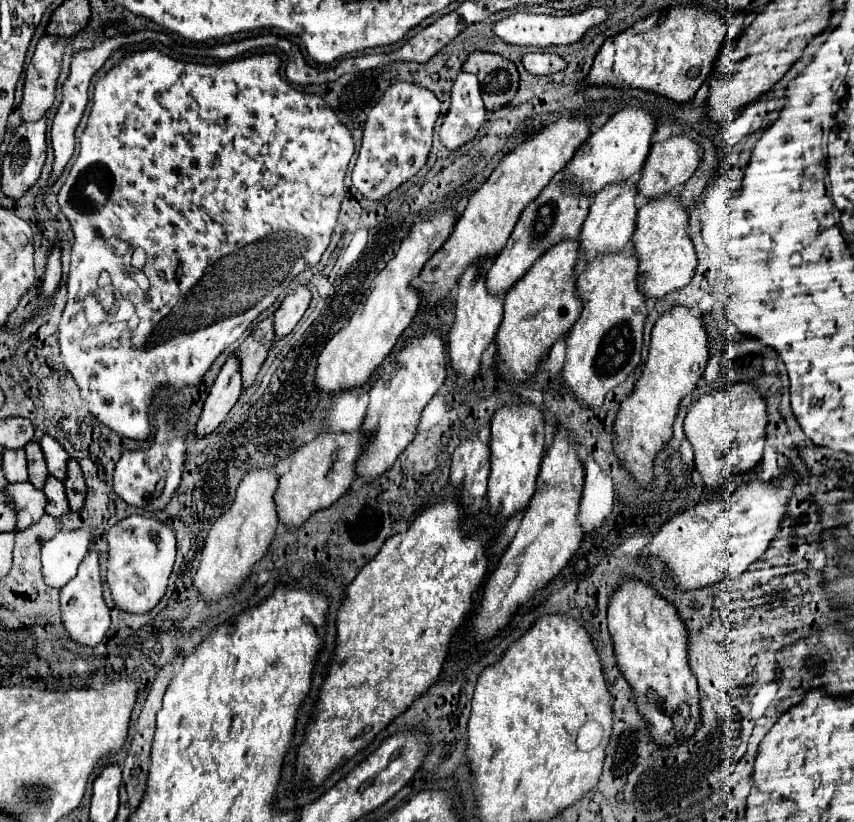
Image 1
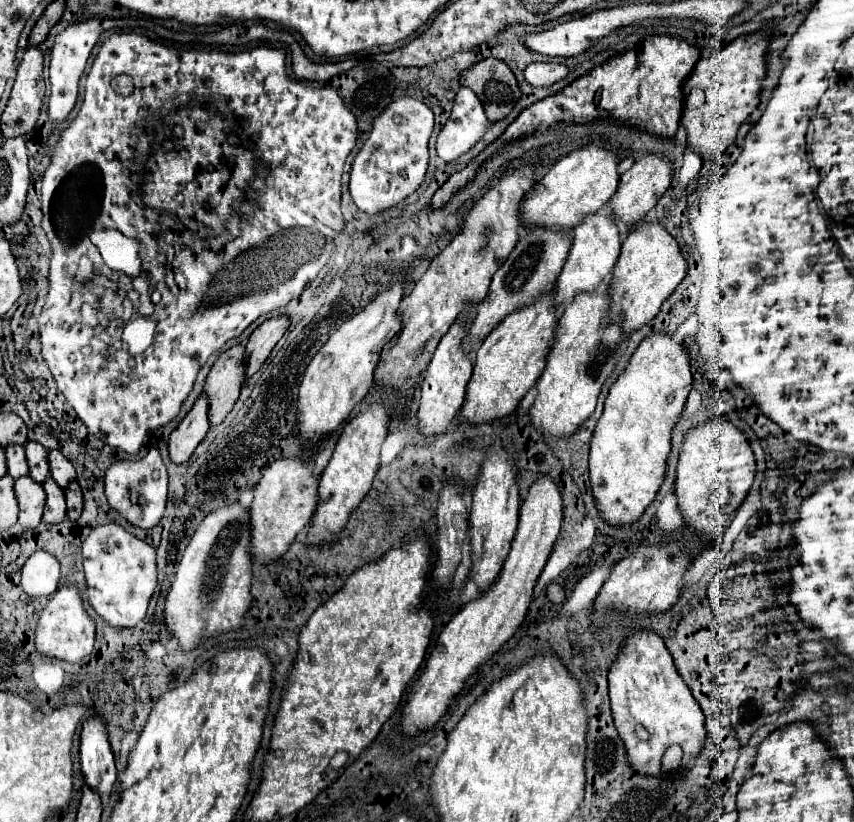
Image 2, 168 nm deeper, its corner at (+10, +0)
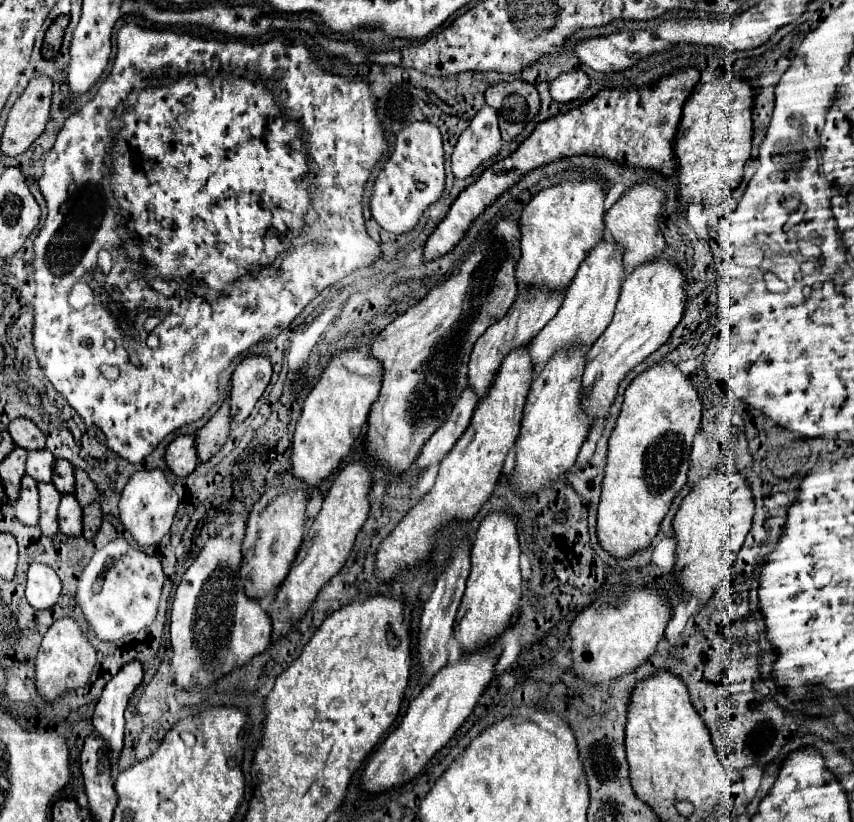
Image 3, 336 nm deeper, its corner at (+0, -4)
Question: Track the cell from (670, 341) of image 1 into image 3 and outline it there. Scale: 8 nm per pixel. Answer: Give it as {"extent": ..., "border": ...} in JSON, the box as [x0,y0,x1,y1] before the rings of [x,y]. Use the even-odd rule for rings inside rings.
{"extent":[598,360,702,558],"border":[[[660,360],[654,368],[638,374],[624,392],[622,410],[616,420],[616,428],[608,440],[606,470],[602,480],[602,498],[598,504],[598,540],[604,550],[616,558],[626,558],[632,552],[646,548],[656,536],[662,518],[666,516],[674,496],[686,484],[686,474],[690,466],[690,446],[700,426],[702,402],[698,390],[682,370],[668,362]]]}

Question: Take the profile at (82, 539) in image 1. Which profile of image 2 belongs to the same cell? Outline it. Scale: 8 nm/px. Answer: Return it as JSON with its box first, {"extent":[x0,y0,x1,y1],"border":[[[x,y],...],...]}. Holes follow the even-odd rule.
{"extent":[20,552,60,596],"border":[[[34,552],[20,570],[22,590],[28,596],[50,596],[56,592],[60,578],[60,564],[48,552]]]}

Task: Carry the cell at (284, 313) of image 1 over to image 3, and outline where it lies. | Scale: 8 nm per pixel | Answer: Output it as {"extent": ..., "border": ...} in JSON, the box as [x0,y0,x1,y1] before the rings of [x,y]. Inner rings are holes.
{"extent":[232,354,272,422],"border":[[[252,354],[240,360],[232,374],[232,418],[242,422],[250,416],[258,398],[266,390],[272,376],[270,358],[262,354]]]}

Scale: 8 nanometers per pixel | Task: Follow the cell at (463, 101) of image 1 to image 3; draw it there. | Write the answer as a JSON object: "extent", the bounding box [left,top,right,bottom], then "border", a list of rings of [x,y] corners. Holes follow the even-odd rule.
{"extent":[452,106,502,178],"border":[[[482,106],[476,116],[470,120],[470,126],[460,134],[456,146],[454,146],[454,152],[452,152],[452,172],[456,178],[466,178],[470,176],[484,160],[492,158],[494,154],[498,154],[502,146],[502,138],[500,138],[500,130],[498,130],[498,116],[496,116],[496,110],[492,106]]]}

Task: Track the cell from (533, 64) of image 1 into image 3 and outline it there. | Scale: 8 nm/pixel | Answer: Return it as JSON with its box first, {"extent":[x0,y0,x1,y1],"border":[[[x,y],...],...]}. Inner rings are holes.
{"extent":[550,70,590,102],"border":[[[582,70],[564,72],[564,74],[556,76],[556,80],[552,80],[550,96],[558,102],[570,102],[570,100],[578,98],[588,88],[588,84],[590,84],[590,80]]]}

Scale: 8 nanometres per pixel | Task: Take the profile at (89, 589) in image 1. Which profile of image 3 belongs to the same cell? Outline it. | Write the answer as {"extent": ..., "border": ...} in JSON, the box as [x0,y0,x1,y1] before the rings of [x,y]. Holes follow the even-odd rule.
{"extent":[36,616,96,700],"border":[[[72,616],[58,618],[44,634],[38,658],[36,658],[36,688],[46,700],[56,700],[64,690],[74,690],[88,684],[90,672],[96,664],[96,648],[82,632],[80,624]]]}

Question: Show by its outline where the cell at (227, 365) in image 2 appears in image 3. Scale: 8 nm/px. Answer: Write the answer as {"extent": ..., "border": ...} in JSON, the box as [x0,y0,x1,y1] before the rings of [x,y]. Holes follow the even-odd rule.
{"extent":[196,396,232,462],"border":[[[226,396],[218,412],[196,432],[196,450],[198,450],[200,462],[210,460],[224,446],[230,434],[230,426],[232,426],[230,396]]]}

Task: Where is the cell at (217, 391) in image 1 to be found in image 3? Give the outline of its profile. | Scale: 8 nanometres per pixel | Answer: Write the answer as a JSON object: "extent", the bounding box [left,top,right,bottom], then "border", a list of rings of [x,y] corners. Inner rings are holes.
{"extent":[166,434,198,476],"border":[[[184,434],[178,436],[166,450],[166,462],[176,476],[188,476],[198,464],[196,456],[196,436]]]}

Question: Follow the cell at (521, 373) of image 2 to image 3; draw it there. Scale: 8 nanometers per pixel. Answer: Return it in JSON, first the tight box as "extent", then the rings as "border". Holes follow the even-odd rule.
{"extent":[376,344,536,582],"border":[[[530,344],[514,348],[512,354],[502,360],[502,366],[494,374],[494,382],[488,388],[488,394],[480,398],[474,410],[470,426],[440,462],[440,472],[434,488],[404,516],[404,520],[394,528],[394,532],[380,544],[376,554],[376,574],[380,580],[388,582],[398,570],[424,562],[432,552],[436,532],[448,520],[470,520],[488,500],[494,490],[494,484],[500,478],[504,458],[514,446],[516,436],[520,434],[522,412],[534,374],[536,370],[530,358]]]}

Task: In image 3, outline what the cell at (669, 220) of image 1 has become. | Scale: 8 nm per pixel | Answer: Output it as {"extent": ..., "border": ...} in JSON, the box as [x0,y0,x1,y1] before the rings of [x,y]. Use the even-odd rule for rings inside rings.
{"extent":[582,258,686,418],"border":[[[668,258],[648,260],[634,268],[622,284],[620,300],[616,304],[614,318],[604,334],[592,344],[586,356],[586,368],[582,376],[582,396],[586,412],[592,418],[606,416],[610,404],[614,402],[618,382],[646,356],[660,348],[670,332],[676,328],[684,314],[686,302],[686,276],[682,268]]]}

